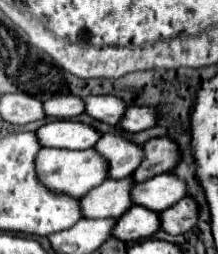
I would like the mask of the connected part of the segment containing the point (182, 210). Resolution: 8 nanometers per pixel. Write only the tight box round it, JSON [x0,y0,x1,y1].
[160,196,198,236]

